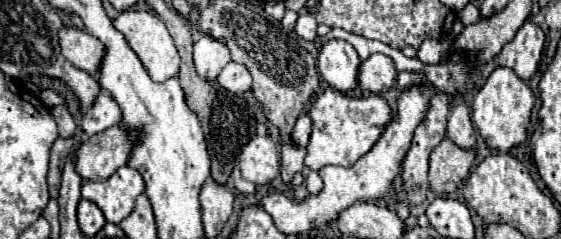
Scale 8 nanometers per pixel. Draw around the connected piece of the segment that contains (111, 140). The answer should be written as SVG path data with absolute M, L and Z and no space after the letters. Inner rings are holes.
M122 125L92 135L78 151L76 171L84 181L108 179L130 157L130 133Z

